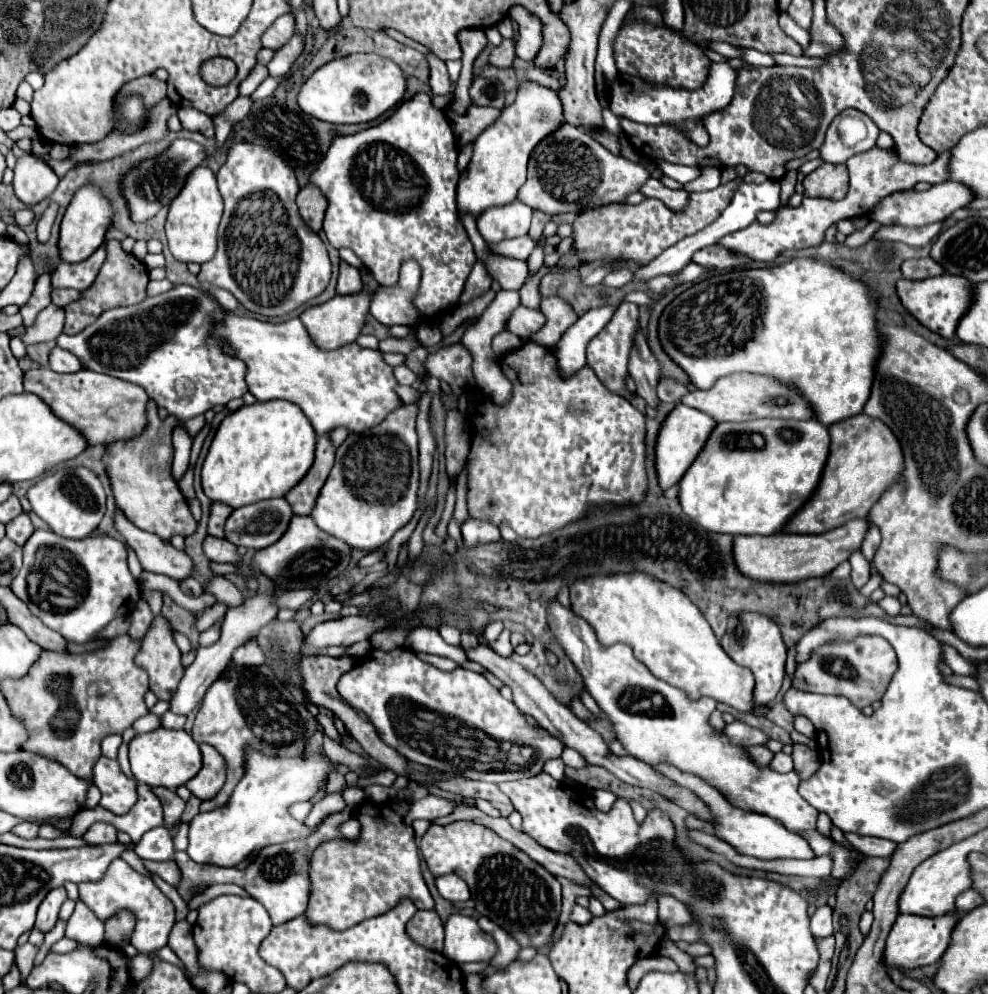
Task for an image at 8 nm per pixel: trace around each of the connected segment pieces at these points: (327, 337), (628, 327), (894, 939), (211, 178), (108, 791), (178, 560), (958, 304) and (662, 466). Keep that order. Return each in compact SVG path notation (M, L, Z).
M362 267L362 291L358 293L352 293L352 295L336 295L332 297L330 301L322 303L322 305L316 305L316 307L308 307L300 319L302 323L306 325L310 337L314 339L314 343L322 349L338 349L346 343L352 343L356 341L356 337L360 335L362 327L364 327L364 321L366 321L366 315L370 313L370 303L372 303L372 295L374 291L380 287L380 283L376 283L374 275Z
M620 303L620 307L616 309L614 317L608 321L608 325L588 343L586 349L586 357L588 357L588 367L594 369L596 377L614 393L626 397L628 391L624 389L624 377L628 375L628 353L630 353L630 345L632 345L632 337L634 331L638 327L636 323L638 319L638 305L634 303Z
M900 915L896 919L896 923L892 925L892 931L886 939L886 947L884 947L884 965L886 969L902 969L902 971L910 971L910 969L918 969L924 965L932 965L938 963L942 953L946 951L948 943L950 943L950 933L956 925L958 917L936 917L936 919L924 919L918 915Z
M198 167L188 175L180 195L172 199L168 219L166 219L166 237L168 237L168 247L172 255L178 261L190 263L204 263L212 259L216 253L216 229L222 217L222 205L224 201L220 199L220 191L216 185L216 175L210 167Z
M98 759L94 765L94 785L102 791L100 805L116 815L128 813L136 803L136 781L128 779L114 759Z
M120 509L114 511L114 527L136 551L142 569L168 575L180 583L192 577L194 561L184 551L174 549L170 543L164 543L160 537L152 533L136 529L136 525L130 523Z
M948 273L940 275L940 277L930 277L924 281L900 279L896 285L896 293L898 293L902 305L910 311L910 315L914 319L918 319L924 327L942 335L944 339L952 339L956 325L960 321L960 315L966 313L966 309L972 301L972 283L964 277L948 275Z
M678 403L668 417L662 421L658 435L656 435L656 447L654 447L654 455L656 455L656 471L658 471L658 479L660 479L660 487L668 489L672 485L676 485L680 481L680 477L686 473L686 469L692 465L692 461L696 459L698 451L704 447L712 427L714 427L714 419L710 419L706 413L700 413L698 409L686 407L682 403Z

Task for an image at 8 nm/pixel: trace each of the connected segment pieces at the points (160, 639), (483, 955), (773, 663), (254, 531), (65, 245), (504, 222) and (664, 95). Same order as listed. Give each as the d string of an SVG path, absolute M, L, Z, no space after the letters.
M156 617L148 629L148 633L142 639L142 649L136 655L136 665L142 667L148 677L150 677L150 689L154 691L154 695L162 701L170 699L170 691L176 689L176 683L180 683L184 667L180 663L180 649L172 639L172 627L168 625L168 621L164 617Z
M452 915L444 929L446 941L442 953L454 963L490 961L498 951L494 939L484 933L472 917Z
M742 613L736 617L730 617L728 631L722 637L722 649L730 655L730 659L746 669L752 671L756 677L754 687L754 705L768 705L780 691L782 679L784 679L784 663L786 663L786 645L782 641L780 629L774 621L770 621L766 615L758 613Z
M264 499L232 511L224 525L224 539L234 545L264 549L276 543L292 519L286 499Z
M88 181L84 183L74 195L72 195L72 201L64 213L64 219L62 219L62 227L60 227L60 257L62 261L68 261L68 263L80 263L84 261L86 257L90 257L104 241L104 235L108 231L108 227L112 225L112 205L110 205L110 199L106 199L102 195L102 189Z
M520 201L504 207L492 207L478 217L478 231L488 245L500 243L504 239L522 237L528 233L532 209Z
M710 63L708 79L704 81L704 87L700 87L696 91L684 91L684 89L674 89L674 87L656 87L652 83L644 83L644 79L626 77L624 73L620 73L612 85L610 109L614 115L626 117L636 123L678 125L696 145L706 145L708 133L700 125L700 117L704 117L710 111L720 111L730 103L732 93L734 93L734 79L736 79L736 71L726 63Z

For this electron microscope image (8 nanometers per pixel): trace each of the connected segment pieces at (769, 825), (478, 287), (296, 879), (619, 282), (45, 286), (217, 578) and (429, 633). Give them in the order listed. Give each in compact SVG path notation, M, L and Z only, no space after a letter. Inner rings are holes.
M658 765L656 771L660 771L661 774L670 777L678 785L692 789L696 795L700 795L700 799L706 801L706 805L710 807L710 811L714 815L716 837L720 837L726 843L730 843L738 853L760 857L760 859L784 859L784 857L790 857L790 859L812 859L814 857L814 851L810 849L810 845L802 837L786 831L782 825L776 823L775 819L762 817L762 815L758 817L756 813L744 813L744 811L732 807L716 789L706 785L702 779L698 779L694 775L686 775L686 773L682 773L682 771L678 771L676 767L670 767L670 765Z
M478 261L478 263L474 265L474 269L472 269L468 281L466 281L466 285L464 285L464 291L462 291L460 296L460 303L468 303L472 299L484 295L488 289L490 289L490 277L488 277L484 265Z
M346 807L342 813L334 813L328 819L324 819L324 823L304 841L290 841L290 843L280 843L280 845L268 845L264 849L258 851L256 859L242 871L238 869L230 869L230 867L212 867L212 865L198 865L192 863L192 859L188 859L188 855L184 851L176 853L176 863L182 871L182 883L178 885L180 895L184 897L184 901L190 899L190 887L196 885L214 885L214 883L236 883L240 887L244 887L248 891L248 895L252 899L256 899L258 903L262 903L272 919L274 925L280 925L284 921L290 921L298 915L302 915L308 909L308 891L310 891L310 883L308 883L308 857L304 851L314 851L320 843L326 843L328 839L344 839L344 835L340 835L340 825L348 819L354 817L354 807Z
M620 268L608 274L602 281L603 288L620 288L633 279L633 272L628 268Z
M44 273L44 275L40 275L38 281L36 281L36 287L34 287L32 297L50 297L50 293L52 293L50 273Z
M214 575L206 585L204 585L204 593L210 593L216 597L216 603L226 605L228 609L244 605L244 595L240 593L240 589L226 579L224 575Z
M416 627L408 639L406 639L406 647L412 651L424 651L424 653L434 653L434 655L442 655L442 657L450 657L452 661L456 661L458 665L464 665L468 661L466 655L462 655L462 647L452 647L448 645L438 629L430 629L430 627Z

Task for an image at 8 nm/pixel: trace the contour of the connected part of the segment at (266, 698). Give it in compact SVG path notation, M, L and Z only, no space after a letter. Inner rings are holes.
M268 665L226 671L230 675L228 681L220 677L216 679L216 683L212 683L212 687L208 687L192 727L194 741L214 745L224 755L228 765L228 777L224 787L214 799L202 801L200 811L212 811L228 801L232 789L244 773L242 747L246 743L266 755L298 755L306 745L304 731L320 729L310 711L292 697L292 693L282 685L282 681L278 681Z

